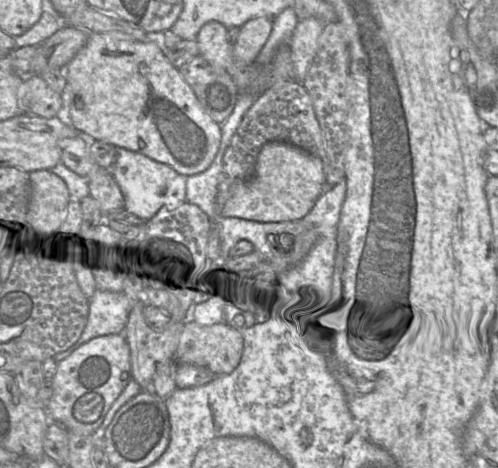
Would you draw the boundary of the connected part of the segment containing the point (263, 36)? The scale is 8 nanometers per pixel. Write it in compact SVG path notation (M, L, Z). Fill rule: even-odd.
M268 17L254 18L242 25L233 44L234 57L245 65L255 63L270 36L272 26L273 19Z

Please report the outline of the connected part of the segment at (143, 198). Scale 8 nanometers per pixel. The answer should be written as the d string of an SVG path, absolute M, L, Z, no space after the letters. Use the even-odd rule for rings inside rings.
M116 148L117 159L110 172L118 184L125 201L125 210L149 221L162 209L175 209L186 201L187 177L172 167L147 156L124 148Z

